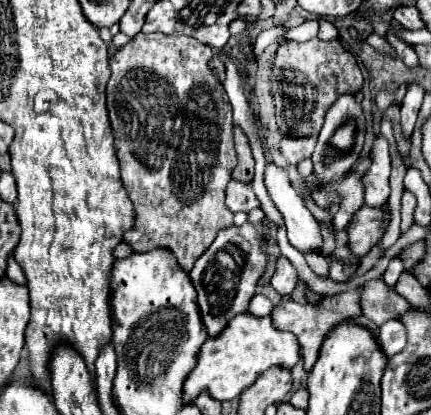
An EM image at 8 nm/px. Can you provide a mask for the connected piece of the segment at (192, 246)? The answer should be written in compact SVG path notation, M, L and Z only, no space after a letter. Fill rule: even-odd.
M139 33L131 43L127 43L123 49L115 53L115 57L109 61L111 67L111 79L107 83L107 111L109 111L109 123L113 129L115 137L115 151L117 159L121 163L121 179L123 187L129 193L129 199L133 201L135 209L135 225L131 231L123 233L123 241L131 247L133 253L143 253L143 251L153 251L159 247L169 249L183 271L191 271L193 263L205 253L205 249L215 241L219 229L233 225L233 213L225 207L225 187L231 181L231 171L237 165L237 155L233 147L233 119L231 119L231 103L227 99L227 93L221 85L221 81L207 71L201 71L201 53L199 45L195 45L195 39L183 37L183 35L163 35L163 33Z

